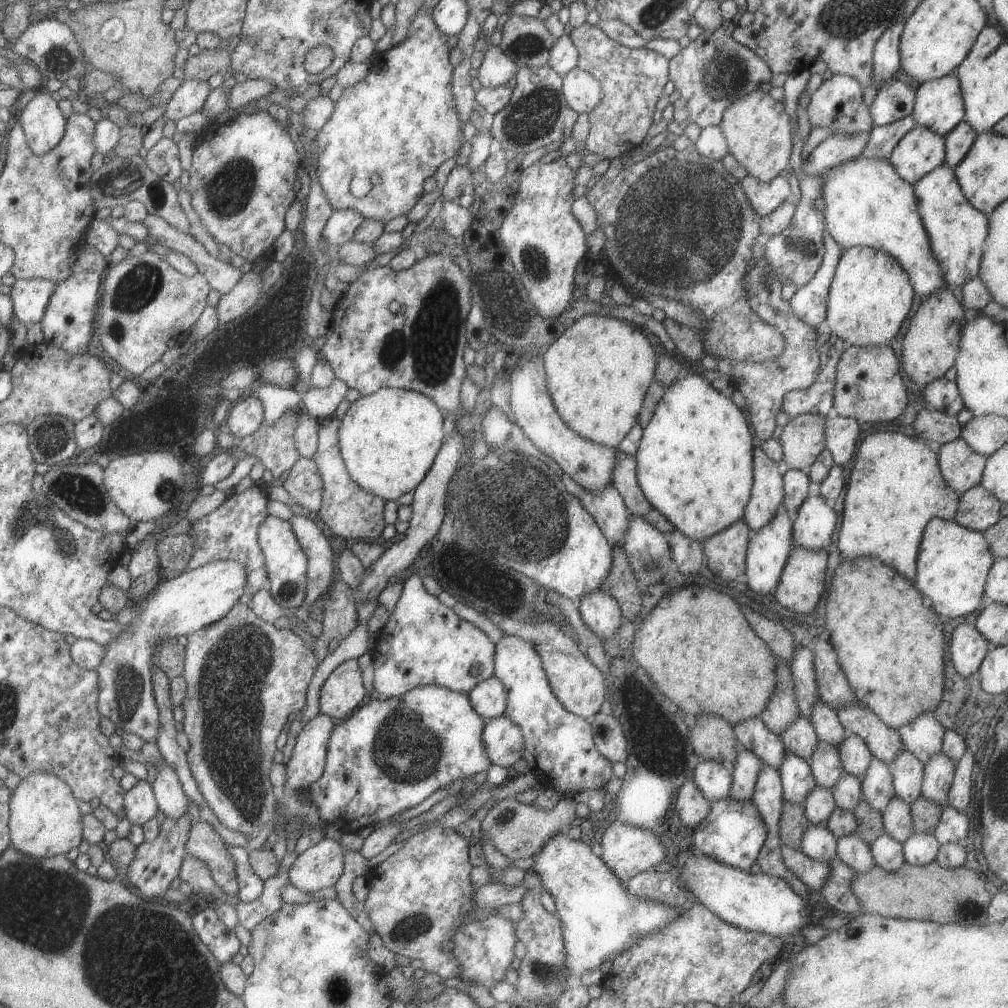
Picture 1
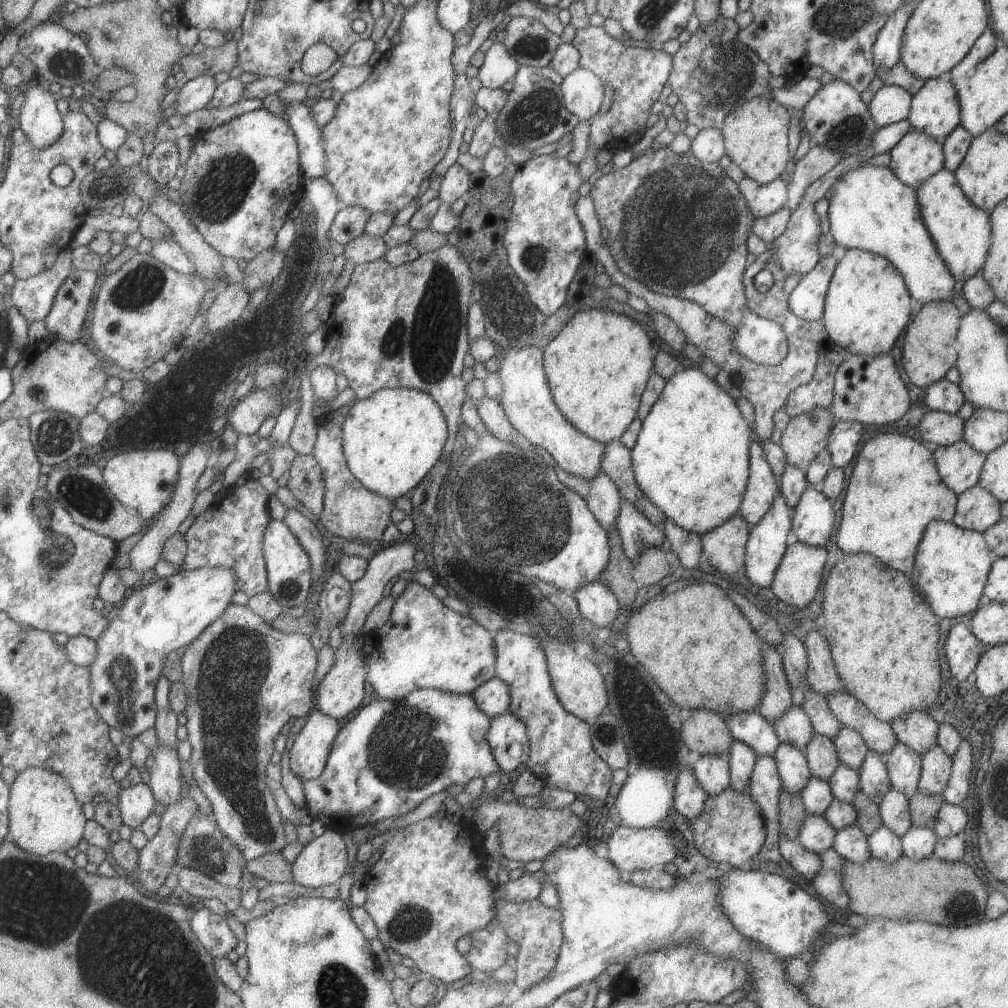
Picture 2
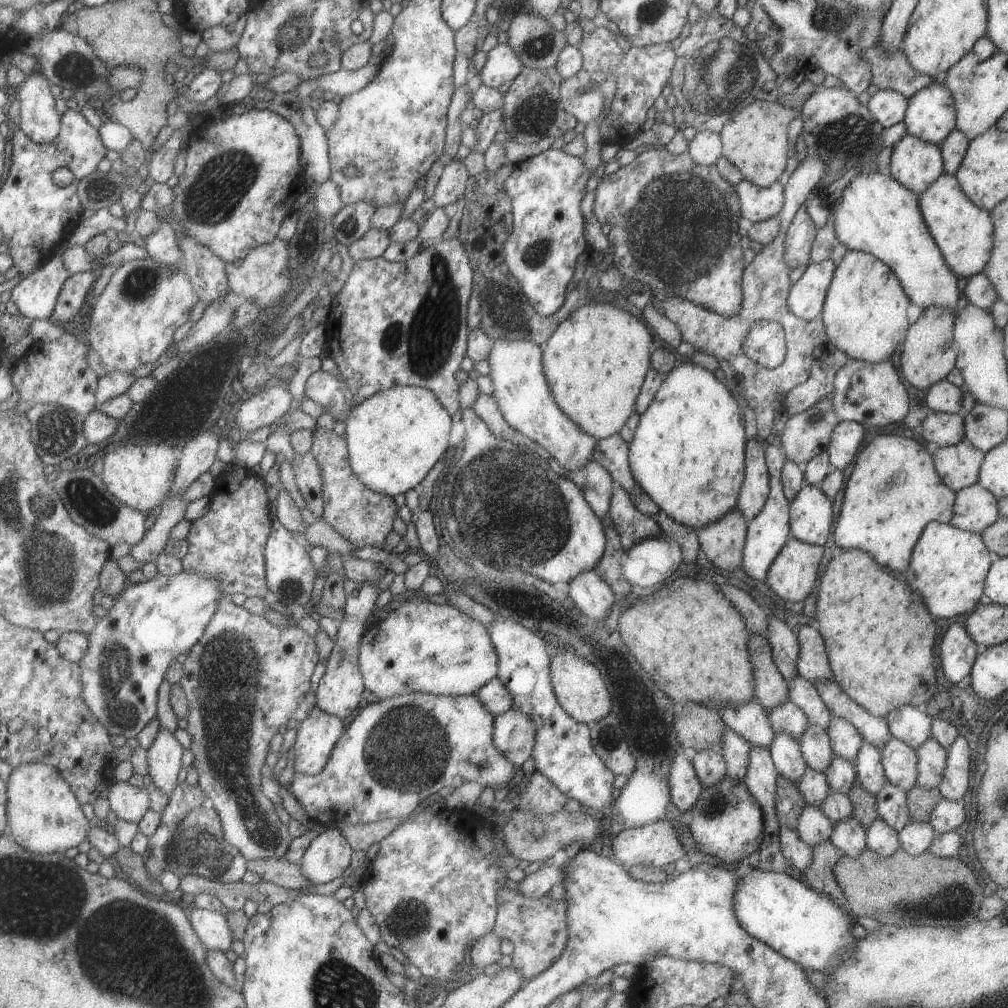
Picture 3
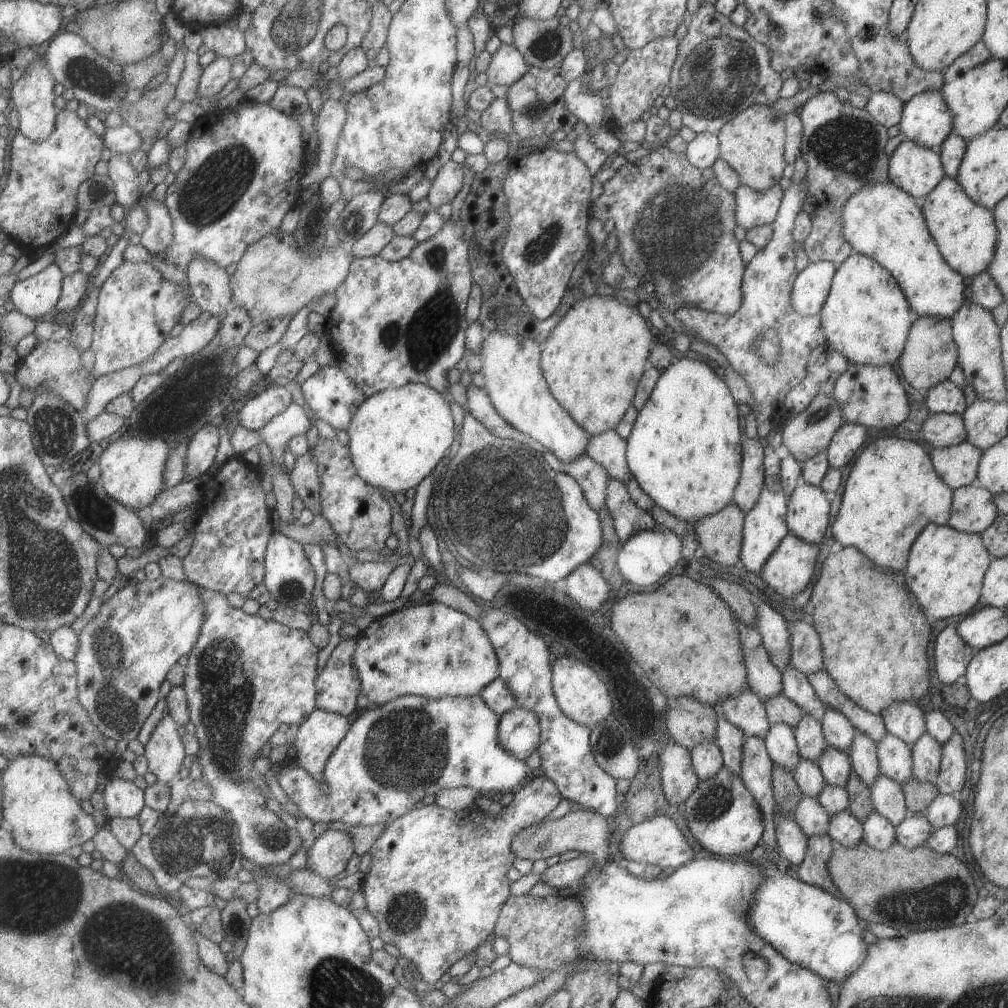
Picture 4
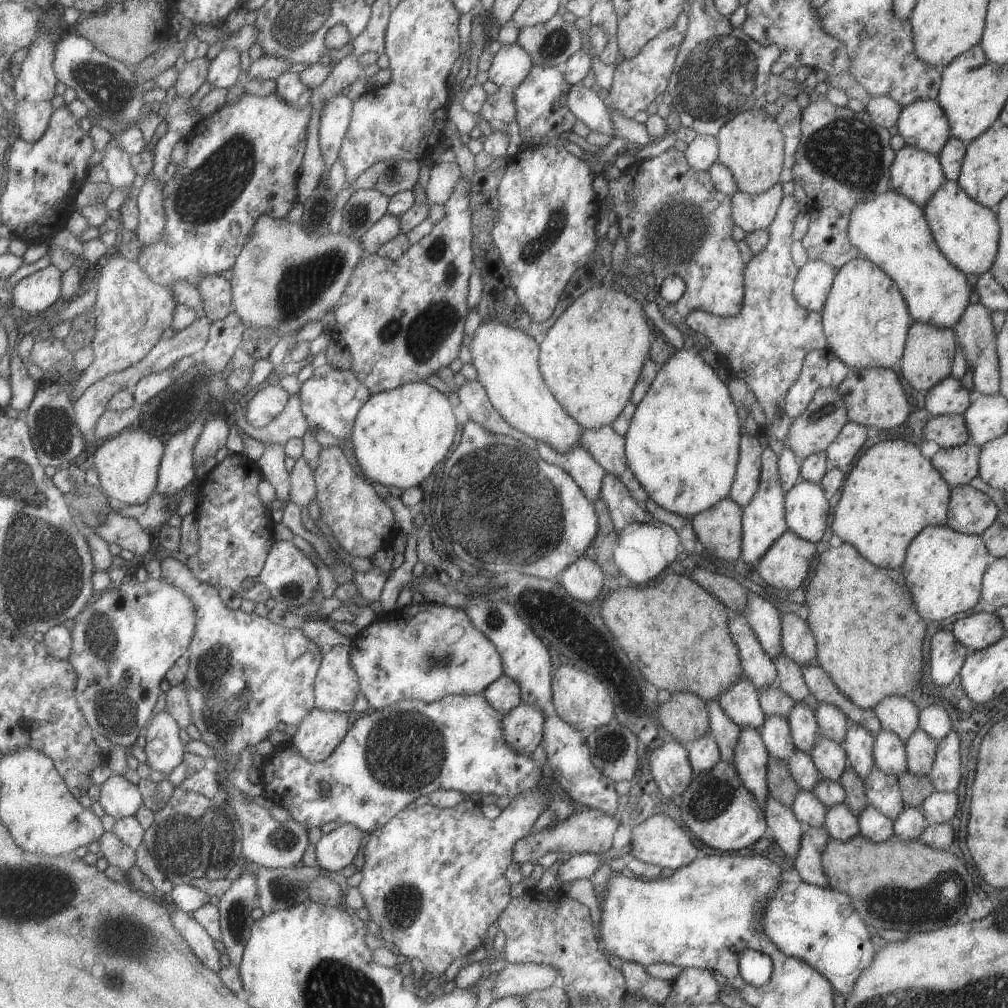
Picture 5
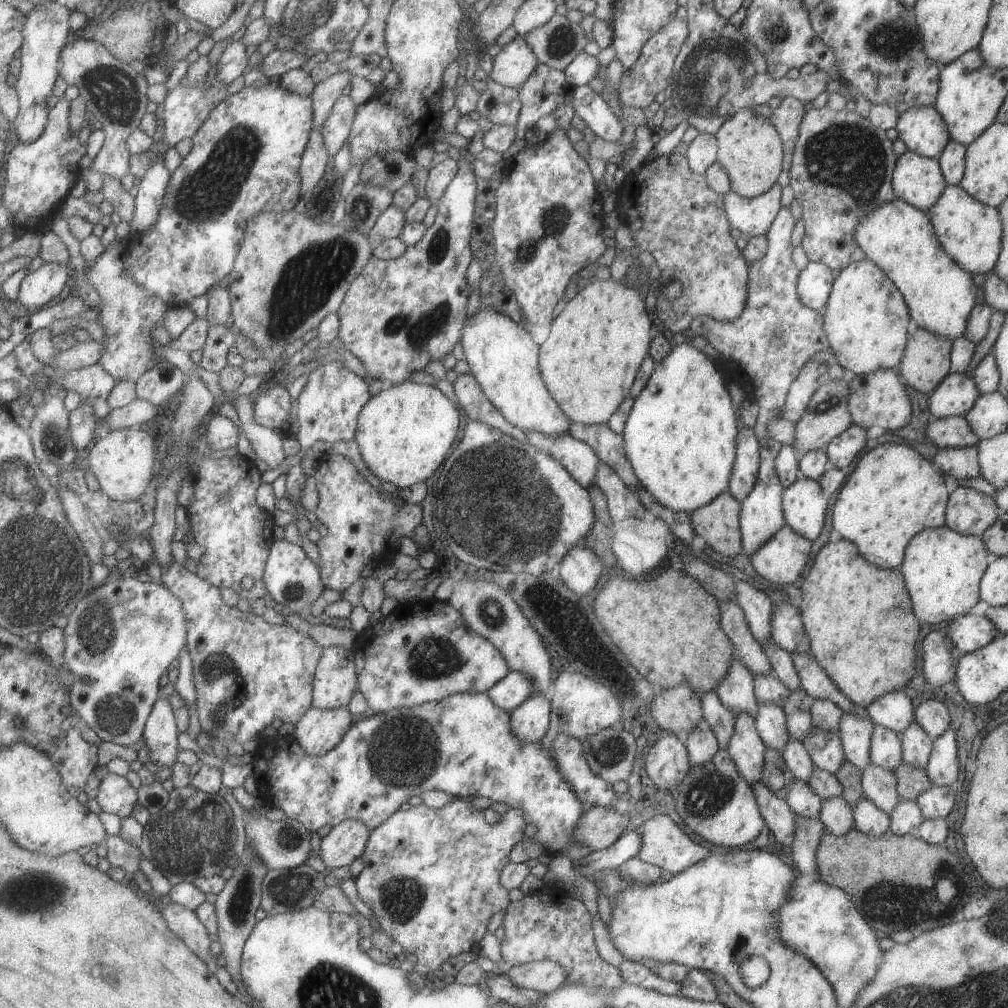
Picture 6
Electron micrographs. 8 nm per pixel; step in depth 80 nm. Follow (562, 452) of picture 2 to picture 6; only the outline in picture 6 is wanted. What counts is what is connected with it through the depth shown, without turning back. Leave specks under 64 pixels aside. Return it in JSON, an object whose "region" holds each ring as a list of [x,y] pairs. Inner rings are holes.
{"region":[[[483,309],[464,322],[460,343],[470,374],[479,383],[487,400],[522,431],[535,431],[549,437],[569,434],[570,420],[545,388],[538,367],[538,345],[531,339],[528,327],[518,325],[501,313]]]}

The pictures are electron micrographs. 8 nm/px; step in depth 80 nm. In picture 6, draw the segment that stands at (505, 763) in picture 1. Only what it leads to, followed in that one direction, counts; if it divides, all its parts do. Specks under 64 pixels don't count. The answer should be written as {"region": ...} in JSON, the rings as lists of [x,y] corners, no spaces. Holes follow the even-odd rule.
{"region":[[[527,697],[508,713],[508,725],[515,738],[524,743],[539,743],[549,724],[551,705],[545,697]]]}

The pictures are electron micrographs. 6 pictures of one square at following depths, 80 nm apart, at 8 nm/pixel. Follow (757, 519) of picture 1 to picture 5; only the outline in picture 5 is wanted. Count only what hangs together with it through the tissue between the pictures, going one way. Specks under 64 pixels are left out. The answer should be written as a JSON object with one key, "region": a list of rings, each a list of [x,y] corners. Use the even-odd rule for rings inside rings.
{"region":[[[742,432],[738,441],[738,460],[729,498],[741,509],[745,508],[757,491],[760,476],[760,455],[764,443],[760,437]]]}

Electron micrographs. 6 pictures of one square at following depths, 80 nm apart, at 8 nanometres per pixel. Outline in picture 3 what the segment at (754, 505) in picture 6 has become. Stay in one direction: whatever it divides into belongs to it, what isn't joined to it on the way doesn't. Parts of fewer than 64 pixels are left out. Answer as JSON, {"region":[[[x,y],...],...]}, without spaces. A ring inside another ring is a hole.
{"region":[[[767,445],[764,448],[764,460],[769,476],[769,492],[767,492],[767,500],[761,510],[746,522],[745,543],[742,549],[743,571],[749,578],[763,583],[765,583],[765,576],[767,576],[771,562],[779,554],[779,550],[787,541],[790,532],[789,502],[785,499],[781,483],[781,470],[785,458],[777,448]]]}

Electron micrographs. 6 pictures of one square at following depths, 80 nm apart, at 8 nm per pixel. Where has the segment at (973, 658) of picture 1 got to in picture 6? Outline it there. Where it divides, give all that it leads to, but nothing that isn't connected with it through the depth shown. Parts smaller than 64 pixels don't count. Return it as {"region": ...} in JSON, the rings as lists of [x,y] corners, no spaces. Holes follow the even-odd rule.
{"region":[[[932,630],[922,639],[924,679],[933,686],[955,680],[955,669],[962,652],[954,646],[945,630]]]}

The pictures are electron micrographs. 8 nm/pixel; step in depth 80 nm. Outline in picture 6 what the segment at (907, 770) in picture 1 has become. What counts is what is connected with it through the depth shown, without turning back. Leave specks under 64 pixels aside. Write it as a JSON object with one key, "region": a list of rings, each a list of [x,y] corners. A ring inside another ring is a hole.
{"region":[[[874,724],[870,736],[870,762],[894,771],[902,762],[900,735],[884,726]]]}

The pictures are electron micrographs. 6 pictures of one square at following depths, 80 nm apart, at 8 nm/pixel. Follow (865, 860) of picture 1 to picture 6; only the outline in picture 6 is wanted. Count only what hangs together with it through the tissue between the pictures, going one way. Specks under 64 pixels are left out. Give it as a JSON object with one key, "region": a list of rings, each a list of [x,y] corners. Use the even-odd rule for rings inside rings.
{"region":[[[842,797],[823,800],[818,820],[825,825],[827,832],[836,837],[846,835],[854,828],[852,808]]]}

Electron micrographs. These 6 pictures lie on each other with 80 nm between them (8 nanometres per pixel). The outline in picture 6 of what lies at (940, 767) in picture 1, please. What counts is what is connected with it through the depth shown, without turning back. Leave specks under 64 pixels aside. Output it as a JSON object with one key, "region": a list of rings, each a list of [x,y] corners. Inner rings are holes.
{"region":[[[913,721],[901,734],[902,762],[923,769],[928,763],[932,738]]]}

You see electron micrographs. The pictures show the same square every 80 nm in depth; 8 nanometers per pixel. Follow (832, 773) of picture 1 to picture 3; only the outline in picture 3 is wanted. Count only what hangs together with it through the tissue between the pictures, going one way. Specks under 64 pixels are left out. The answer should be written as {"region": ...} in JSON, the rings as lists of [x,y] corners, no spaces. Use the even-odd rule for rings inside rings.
{"region":[[[807,722],[807,728],[797,738],[799,750],[808,768],[822,772],[823,768],[829,766],[831,756],[835,754],[831,750],[829,738],[823,728]]]}

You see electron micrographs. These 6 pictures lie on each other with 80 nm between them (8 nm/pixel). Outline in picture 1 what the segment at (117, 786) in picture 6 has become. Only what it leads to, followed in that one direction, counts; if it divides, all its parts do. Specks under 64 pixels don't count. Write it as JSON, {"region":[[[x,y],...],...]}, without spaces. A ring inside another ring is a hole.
{"region":[[[141,780],[126,792],[126,814],[132,826],[141,827],[153,818],[162,817],[152,784]]]}

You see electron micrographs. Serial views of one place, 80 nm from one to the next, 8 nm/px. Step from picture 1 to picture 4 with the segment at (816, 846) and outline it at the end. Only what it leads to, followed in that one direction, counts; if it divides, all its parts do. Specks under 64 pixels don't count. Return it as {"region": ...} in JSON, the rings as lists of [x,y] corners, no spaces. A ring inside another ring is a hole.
{"region":[[[802,796],[794,809],[794,820],[803,830],[805,837],[817,835],[827,835],[829,816],[819,805],[816,798]]]}

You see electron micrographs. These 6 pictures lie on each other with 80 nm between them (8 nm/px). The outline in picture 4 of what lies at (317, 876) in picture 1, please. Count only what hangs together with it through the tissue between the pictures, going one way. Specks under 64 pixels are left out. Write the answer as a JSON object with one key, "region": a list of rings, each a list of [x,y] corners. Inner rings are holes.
{"region":[[[326,830],[307,850],[305,869],[330,880],[345,870],[353,854],[353,842],[347,832]]]}

